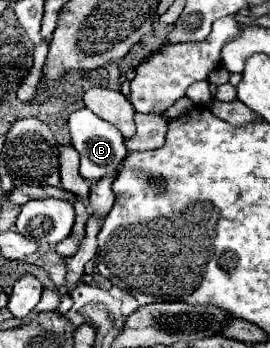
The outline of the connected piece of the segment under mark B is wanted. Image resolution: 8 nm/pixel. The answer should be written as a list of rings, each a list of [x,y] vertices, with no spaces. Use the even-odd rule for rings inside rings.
[[[87,108],[75,110],[69,116],[67,124],[69,124],[69,134],[71,134],[71,146],[81,154],[79,172],[85,180],[95,182],[95,180],[107,176],[109,172],[117,172],[123,158],[127,156],[127,148],[125,148],[125,140],[121,136],[121,132],[113,124],[101,120],[97,114],[93,114]]]

